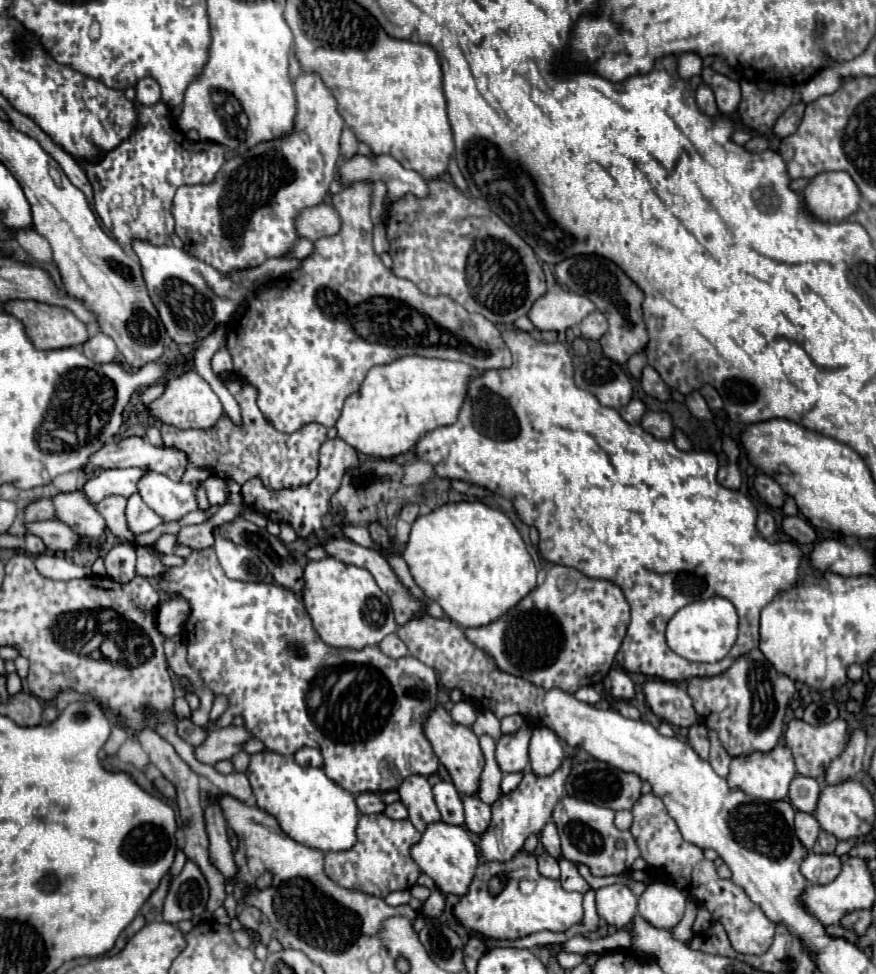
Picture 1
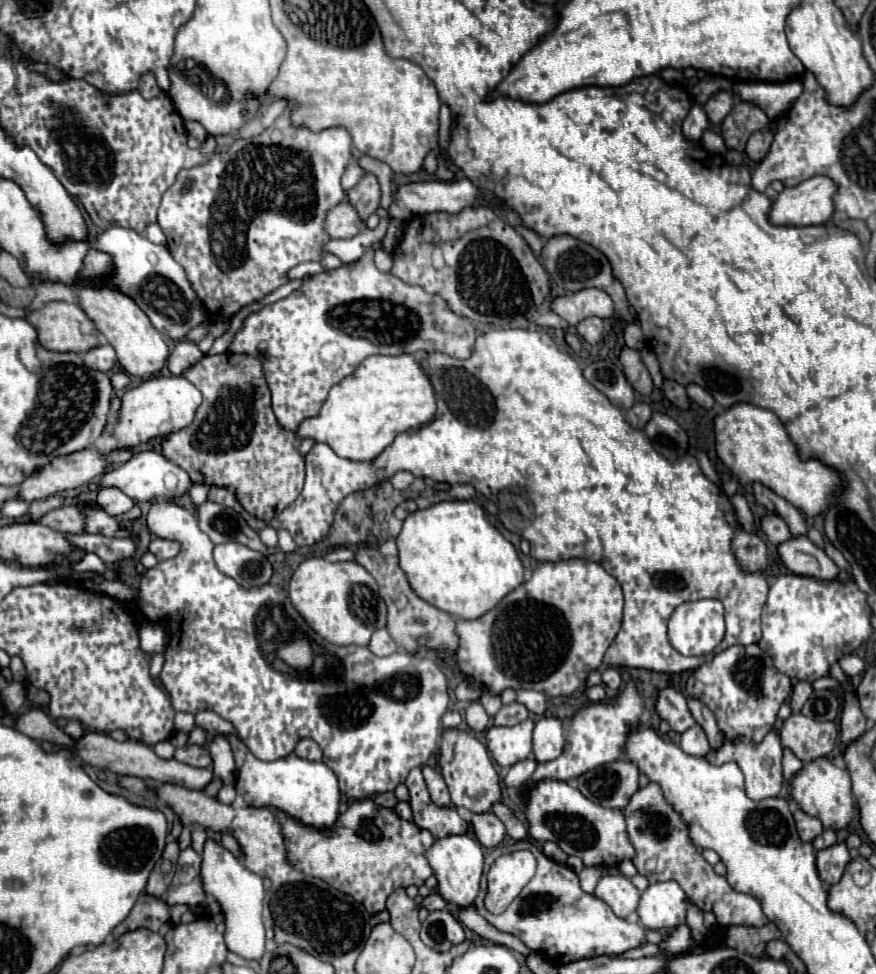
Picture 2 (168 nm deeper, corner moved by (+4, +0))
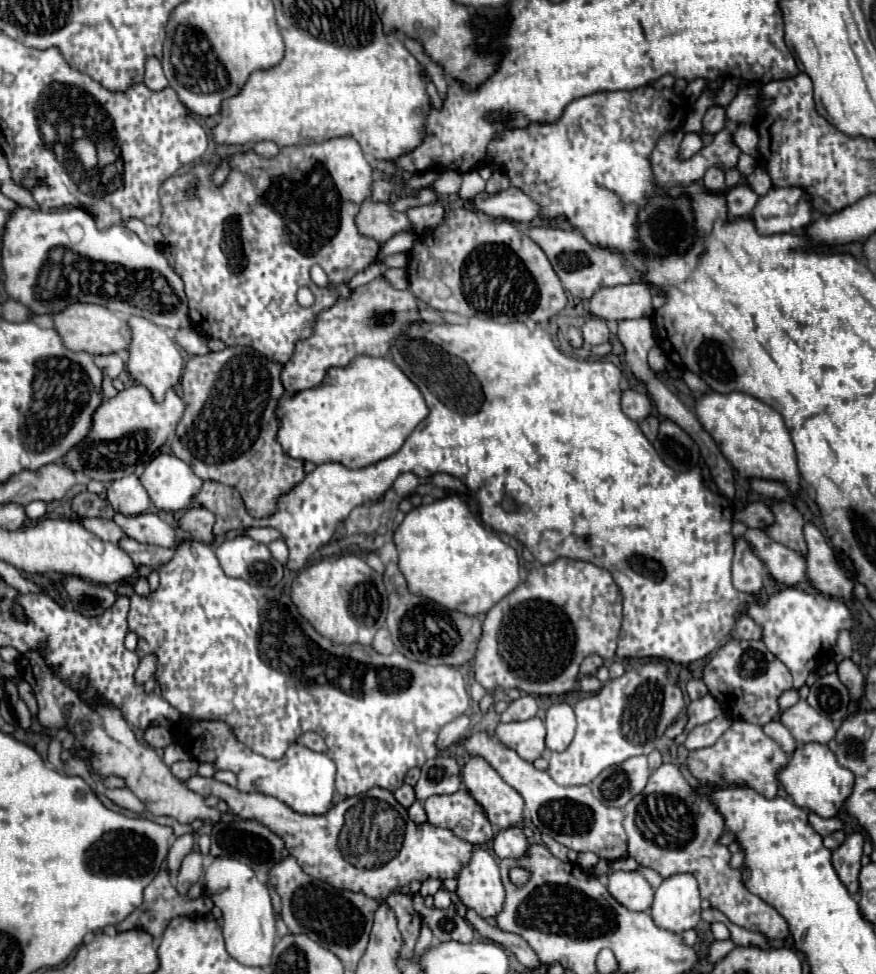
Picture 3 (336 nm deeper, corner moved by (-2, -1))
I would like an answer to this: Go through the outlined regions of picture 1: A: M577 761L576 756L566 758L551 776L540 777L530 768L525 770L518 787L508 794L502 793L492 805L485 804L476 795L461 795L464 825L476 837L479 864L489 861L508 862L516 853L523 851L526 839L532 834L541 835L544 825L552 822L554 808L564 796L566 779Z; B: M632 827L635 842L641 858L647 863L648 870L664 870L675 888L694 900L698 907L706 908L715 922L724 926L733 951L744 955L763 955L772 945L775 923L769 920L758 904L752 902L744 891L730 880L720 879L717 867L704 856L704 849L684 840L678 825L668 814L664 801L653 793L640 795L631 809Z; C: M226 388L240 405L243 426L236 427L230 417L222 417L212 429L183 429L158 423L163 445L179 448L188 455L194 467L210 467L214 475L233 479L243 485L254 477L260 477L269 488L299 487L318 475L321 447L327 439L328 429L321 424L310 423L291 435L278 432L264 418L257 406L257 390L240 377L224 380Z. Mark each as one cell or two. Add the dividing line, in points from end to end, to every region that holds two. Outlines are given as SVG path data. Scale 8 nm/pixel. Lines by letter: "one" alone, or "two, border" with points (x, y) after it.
A: two, border (490, 805), (489, 823), (475, 836)
B: one
C: one

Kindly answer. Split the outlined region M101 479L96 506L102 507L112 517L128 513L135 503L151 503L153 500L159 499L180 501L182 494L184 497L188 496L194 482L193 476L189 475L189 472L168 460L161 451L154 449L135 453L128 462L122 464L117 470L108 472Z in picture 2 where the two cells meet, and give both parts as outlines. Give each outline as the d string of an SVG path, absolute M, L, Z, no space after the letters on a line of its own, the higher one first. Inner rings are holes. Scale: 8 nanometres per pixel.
M144 450L144 452L135 453L132 458L118 467L117 470L105 474L101 481L101 487L116 487L130 496L135 503L153 502L159 499L173 499L180 501L180 496L188 496L190 487L194 482L193 476L184 468L174 464L166 458L161 451Z
M98 487L96 506L102 507L108 515L116 517L128 513L135 505L135 501L116 487Z

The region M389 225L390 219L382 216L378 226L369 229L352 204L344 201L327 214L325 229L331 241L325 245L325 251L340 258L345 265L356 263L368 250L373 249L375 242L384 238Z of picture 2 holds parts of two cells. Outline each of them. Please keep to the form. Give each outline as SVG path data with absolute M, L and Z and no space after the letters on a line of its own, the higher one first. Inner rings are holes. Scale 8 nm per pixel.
M344 201L329 210L325 229L331 239L352 239L359 232L369 229L369 226L366 221L360 219L352 204L349 201Z
M382 216L376 228L363 230L352 239L331 239L325 245L325 251L340 258L345 265L356 263L368 250L373 249L375 242L384 238L389 225L390 219Z

